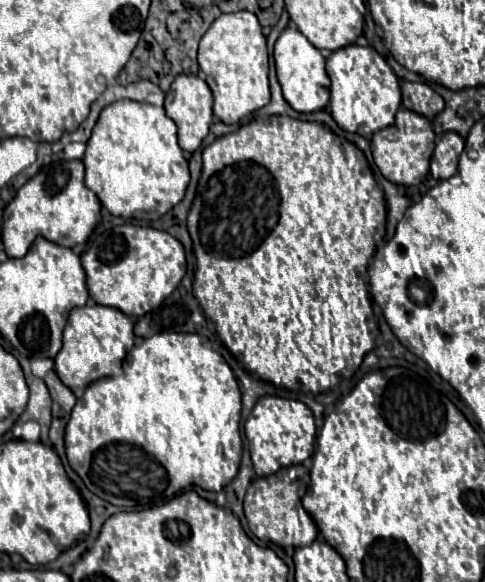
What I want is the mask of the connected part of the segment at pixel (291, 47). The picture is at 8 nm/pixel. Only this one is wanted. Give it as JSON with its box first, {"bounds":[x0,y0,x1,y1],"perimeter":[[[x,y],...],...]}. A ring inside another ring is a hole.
{"bounds":[273,27,329,113],"perimeter":[[[287,27],[275,43],[273,57],[285,101],[299,113],[313,113],[325,109],[325,105],[329,103],[329,77],[325,73],[325,57],[321,55],[321,51],[315,49],[301,31]]]}

